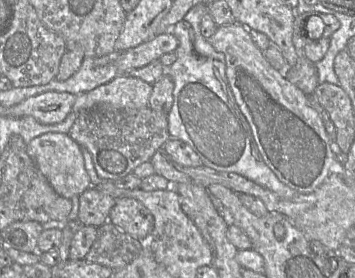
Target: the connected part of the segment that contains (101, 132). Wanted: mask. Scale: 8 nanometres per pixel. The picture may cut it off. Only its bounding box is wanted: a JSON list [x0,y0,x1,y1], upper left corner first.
[68,106,171,181]

